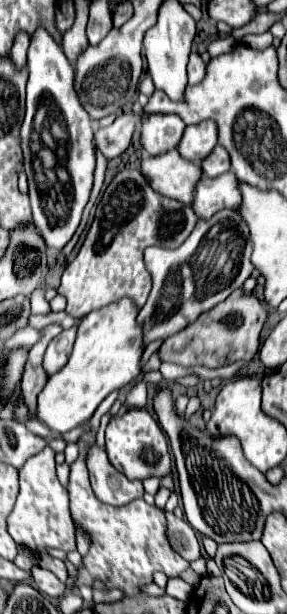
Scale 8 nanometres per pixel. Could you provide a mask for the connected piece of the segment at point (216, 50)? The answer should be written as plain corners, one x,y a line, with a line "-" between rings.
232,36
220,37
207,46
207,52
211,57
216,57
223,53
231,52
236,44
237,41

